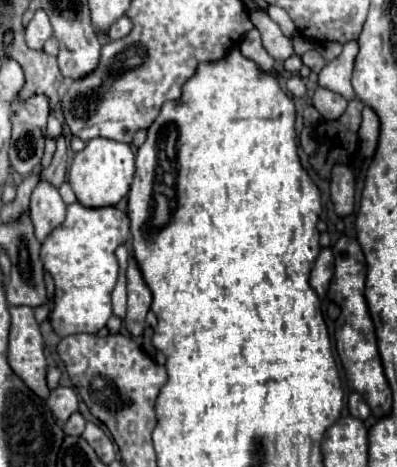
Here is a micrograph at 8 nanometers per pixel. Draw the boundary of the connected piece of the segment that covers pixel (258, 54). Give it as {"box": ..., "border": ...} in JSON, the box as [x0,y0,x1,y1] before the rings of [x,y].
{"box":[239,29,273,71],"border":[[[251,29],[245,33],[245,37],[241,39],[239,43],[239,49],[241,53],[251,59],[259,69],[263,71],[271,71],[273,69],[273,57],[263,49],[261,45],[261,37],[259,37],[259,31],[257,29]]]}

